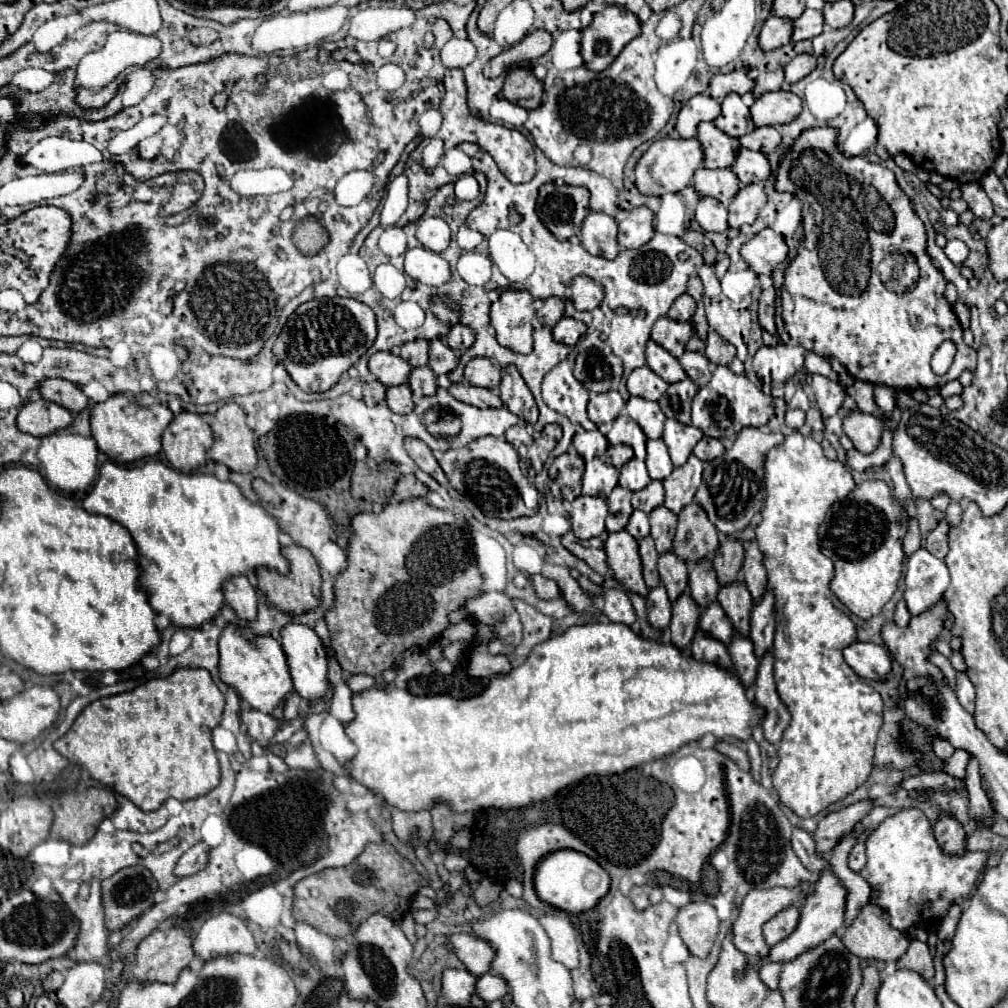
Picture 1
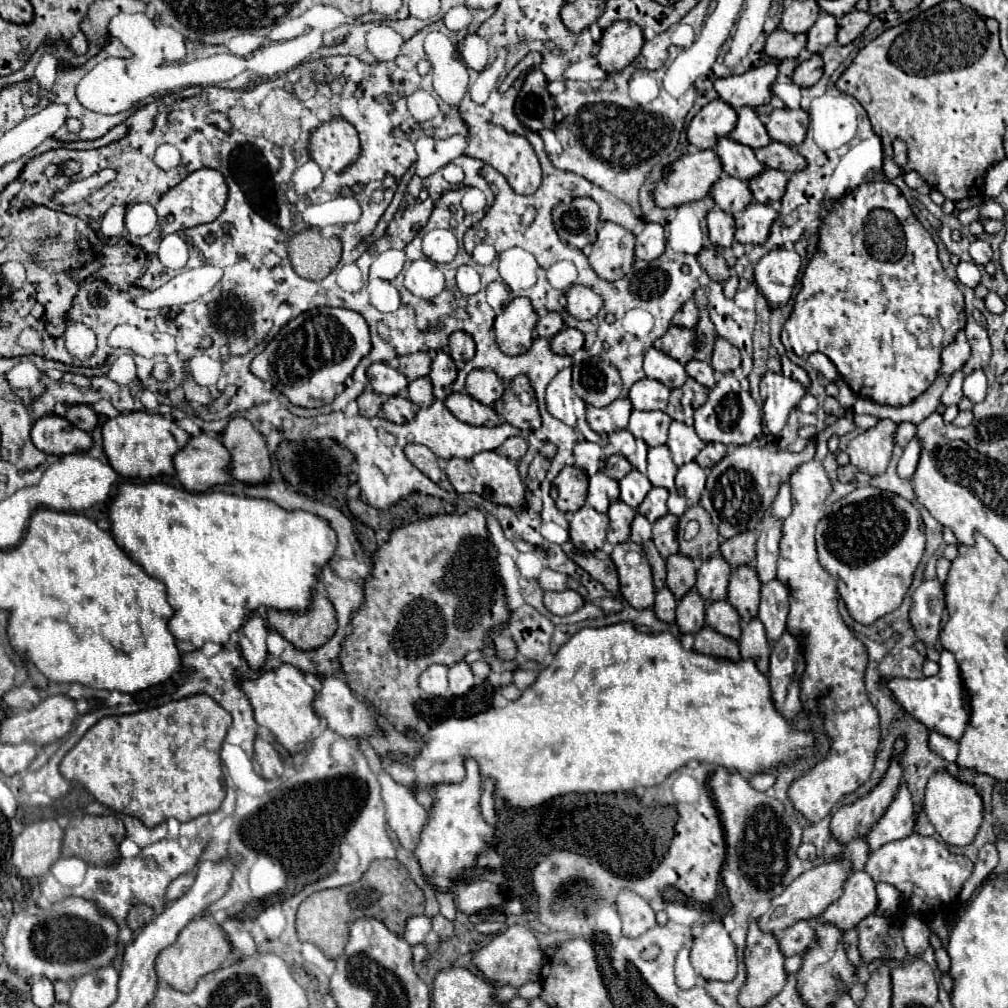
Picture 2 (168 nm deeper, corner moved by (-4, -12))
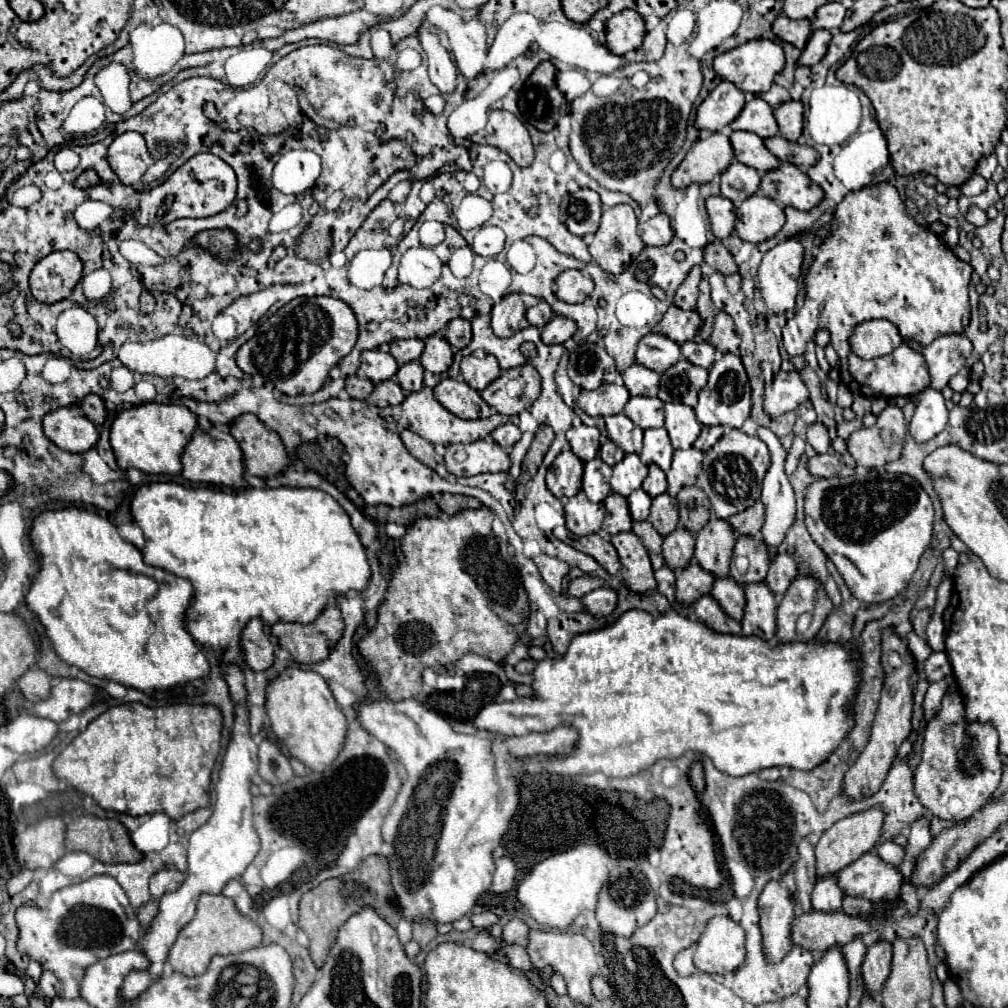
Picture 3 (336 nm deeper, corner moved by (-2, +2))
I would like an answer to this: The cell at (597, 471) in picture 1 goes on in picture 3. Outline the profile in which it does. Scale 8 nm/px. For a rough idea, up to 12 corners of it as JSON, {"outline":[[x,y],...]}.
{"outline":[[599,456],[585,464],[583,492],[591,502],[611,494],[611,466]]}

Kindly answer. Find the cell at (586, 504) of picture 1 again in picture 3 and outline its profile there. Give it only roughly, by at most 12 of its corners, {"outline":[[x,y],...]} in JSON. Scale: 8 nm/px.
{"outline":[[579,490],[565,504],[565,522],[575,536],[597,532],[603,504]]}

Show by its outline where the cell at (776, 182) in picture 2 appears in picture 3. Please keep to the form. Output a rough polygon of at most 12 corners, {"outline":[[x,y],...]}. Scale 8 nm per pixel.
{"outline":[[795,164],[761,178],[761,192],[809,212],[825,192]]}

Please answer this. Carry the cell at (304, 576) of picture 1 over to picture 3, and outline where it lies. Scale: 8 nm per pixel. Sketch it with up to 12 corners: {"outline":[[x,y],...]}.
{"outline":[[339,608],[311,624],[277,622],[271,634],[299,664],[325,660],[343,636]]}

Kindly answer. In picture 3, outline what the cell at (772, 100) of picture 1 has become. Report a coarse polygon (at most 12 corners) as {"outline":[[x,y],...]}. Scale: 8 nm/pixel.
{"outline":[[785,102],[775,110],[779,134],[795,142],[803,132],[803,104]]}

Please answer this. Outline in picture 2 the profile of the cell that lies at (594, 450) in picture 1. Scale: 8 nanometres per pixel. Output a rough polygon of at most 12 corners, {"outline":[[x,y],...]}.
{"outline":[[575,444],[575,466],[589,476],[603,470],[599,444]]}

